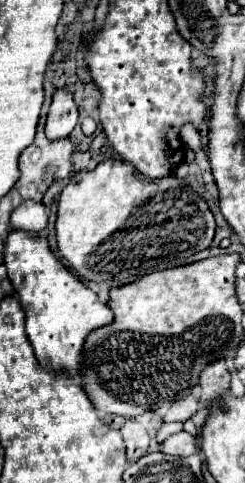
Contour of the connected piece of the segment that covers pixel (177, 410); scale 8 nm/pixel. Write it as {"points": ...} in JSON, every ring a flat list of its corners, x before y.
{"points":[[193,395,185,397,183,401,177,401,169,407,169,411,165,413,163,421,179,421,179,423,185,423,187,419,191,419,195,413,197,413,199,405,197,405,197,399]]}

